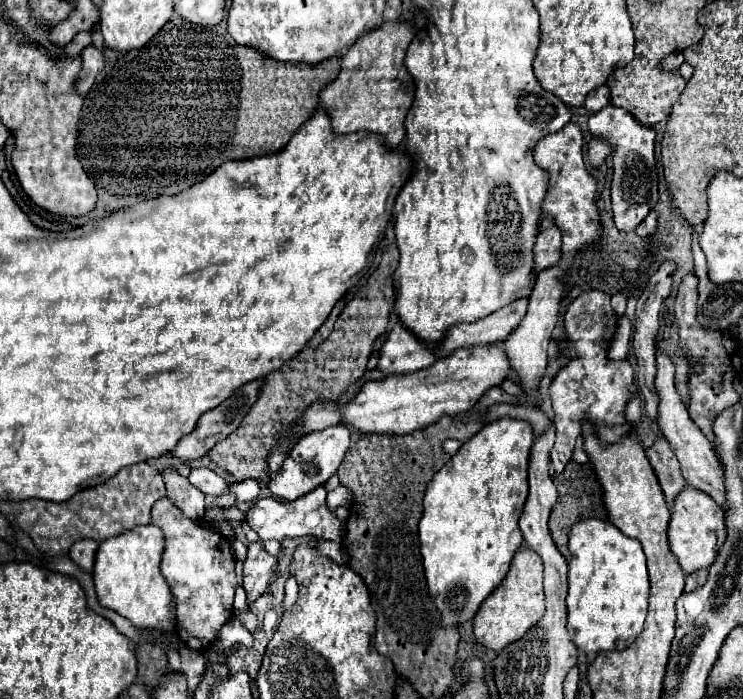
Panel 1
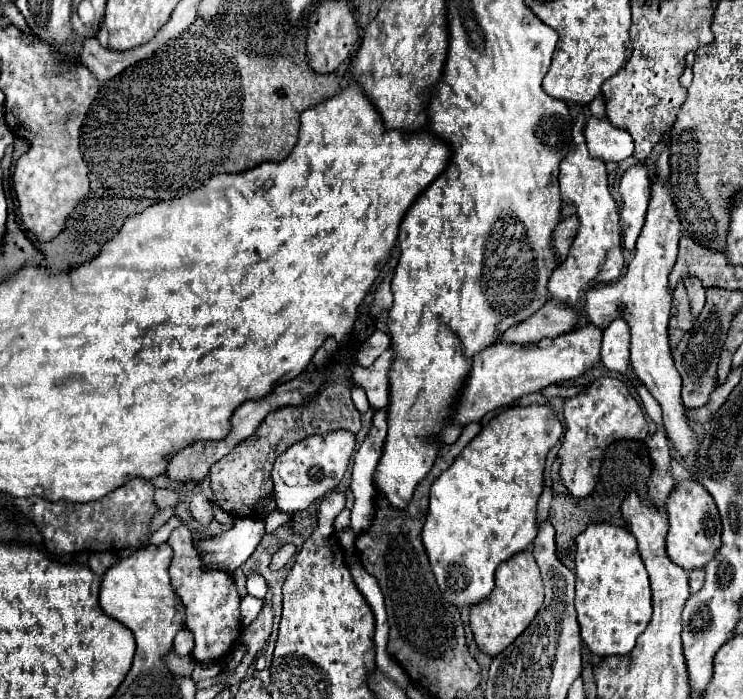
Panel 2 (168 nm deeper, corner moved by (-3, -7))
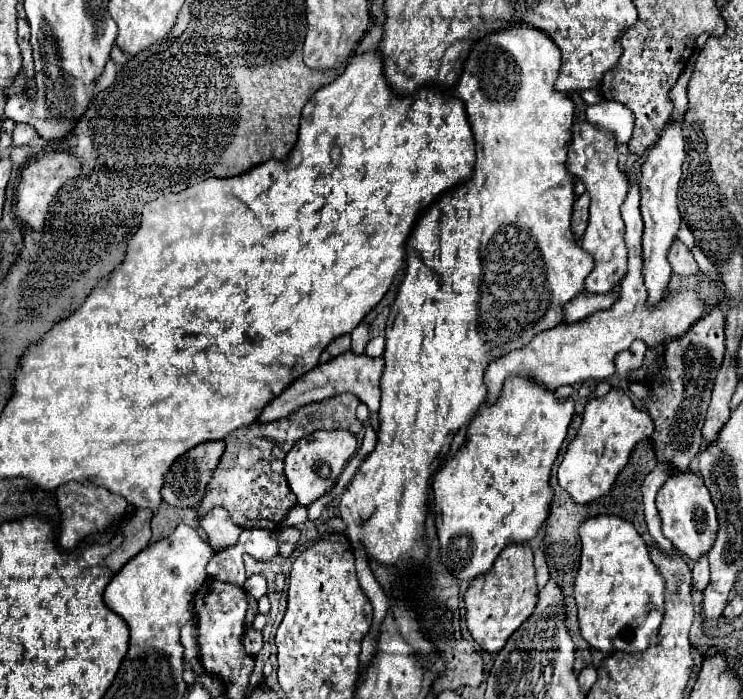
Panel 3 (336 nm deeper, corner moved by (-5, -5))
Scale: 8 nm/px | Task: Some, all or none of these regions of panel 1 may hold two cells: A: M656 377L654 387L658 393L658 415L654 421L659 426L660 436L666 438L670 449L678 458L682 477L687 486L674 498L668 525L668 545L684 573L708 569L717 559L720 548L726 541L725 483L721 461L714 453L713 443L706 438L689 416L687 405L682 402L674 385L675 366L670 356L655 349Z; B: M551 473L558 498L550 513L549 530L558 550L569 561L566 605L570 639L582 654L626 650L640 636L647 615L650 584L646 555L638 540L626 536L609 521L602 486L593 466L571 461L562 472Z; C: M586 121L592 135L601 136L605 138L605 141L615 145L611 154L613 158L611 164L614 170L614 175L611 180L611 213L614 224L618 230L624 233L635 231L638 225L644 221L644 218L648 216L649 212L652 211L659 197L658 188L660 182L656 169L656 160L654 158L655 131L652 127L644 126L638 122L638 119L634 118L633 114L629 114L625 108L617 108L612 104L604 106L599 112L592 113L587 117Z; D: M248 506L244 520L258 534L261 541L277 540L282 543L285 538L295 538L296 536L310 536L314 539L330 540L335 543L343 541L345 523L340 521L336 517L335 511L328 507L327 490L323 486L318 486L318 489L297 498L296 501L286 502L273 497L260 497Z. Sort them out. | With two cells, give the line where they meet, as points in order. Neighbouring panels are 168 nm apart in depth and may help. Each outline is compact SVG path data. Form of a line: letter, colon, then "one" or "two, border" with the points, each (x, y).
A: two, border (687, 485), (707, 493), (724, 508)
B: two, border (608, 519), (582, 518), (569, 530), (569, 560)
C: one
D: one

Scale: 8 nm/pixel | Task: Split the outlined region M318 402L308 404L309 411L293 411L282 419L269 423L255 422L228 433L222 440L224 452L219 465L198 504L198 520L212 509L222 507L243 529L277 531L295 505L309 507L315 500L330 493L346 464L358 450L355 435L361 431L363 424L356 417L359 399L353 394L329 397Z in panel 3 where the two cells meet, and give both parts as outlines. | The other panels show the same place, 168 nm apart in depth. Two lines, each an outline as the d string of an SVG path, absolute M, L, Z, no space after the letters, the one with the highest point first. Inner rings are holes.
M353 394L329 397L315 402L315 405L308 404L309 411L293 411L289 415L276 419L269 423L255 422L253 425L243 426L235 429L232 433L228 433L222 440L224 444L224 452L219 461L219 465L215 469L209 484L207 484L206 493L198 504L198 520L202 519L212 509L226 509L230 513L231 518L243 529L264 529L267 531L280 530L283 520L289 514L289 510L298 504L296 495L293 494L284 473L284 462L287 452L291 451L304 437L311 435L315 431L320 430L337 430L343 429L357 435L363 427L356 417L359 399Z
M320 430L301 439L287 452L284 473L298 505L309 507L315 500L330 493L346 464L358 450L357 443L355 435L349 431Z

